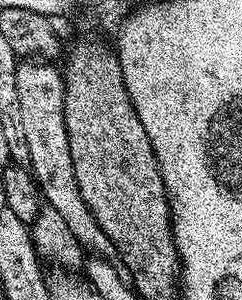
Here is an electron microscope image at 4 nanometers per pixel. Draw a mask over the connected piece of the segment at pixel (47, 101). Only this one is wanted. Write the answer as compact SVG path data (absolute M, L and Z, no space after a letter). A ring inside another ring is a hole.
M25 59L17 67L21 135L25 138L29 152L27 165L37 186L41 188L42 198L48 205L55 207L55 211L59 211L63 223L67 223L77 242L90 254L112 258L111 239L107 239L107 235L103 235L103 227L95 223L95 215L91 215L87 203L83 203L83 195L79 195L79 183L75 183L75 167L71 167L71 147L65 122L65 78L62 70L55 66L37 59Z

